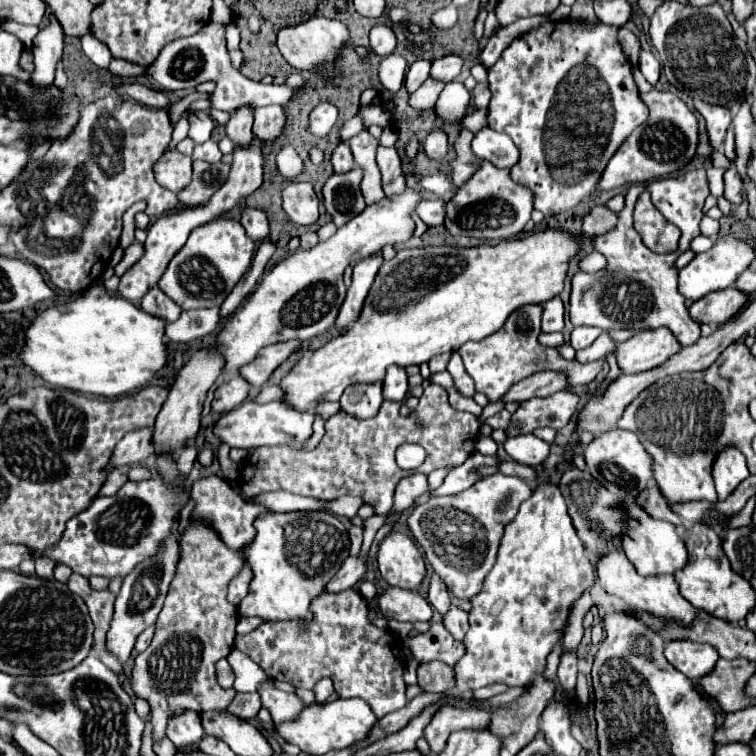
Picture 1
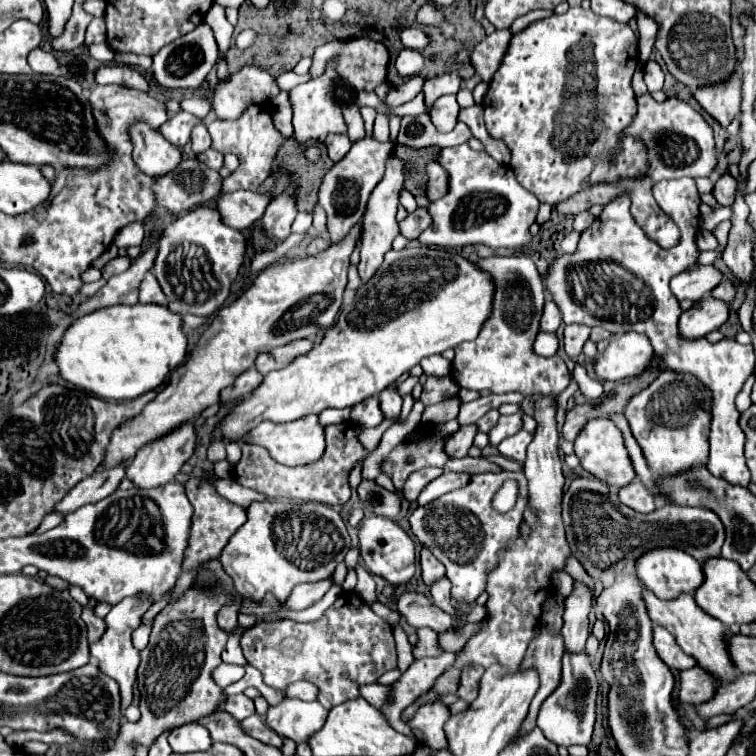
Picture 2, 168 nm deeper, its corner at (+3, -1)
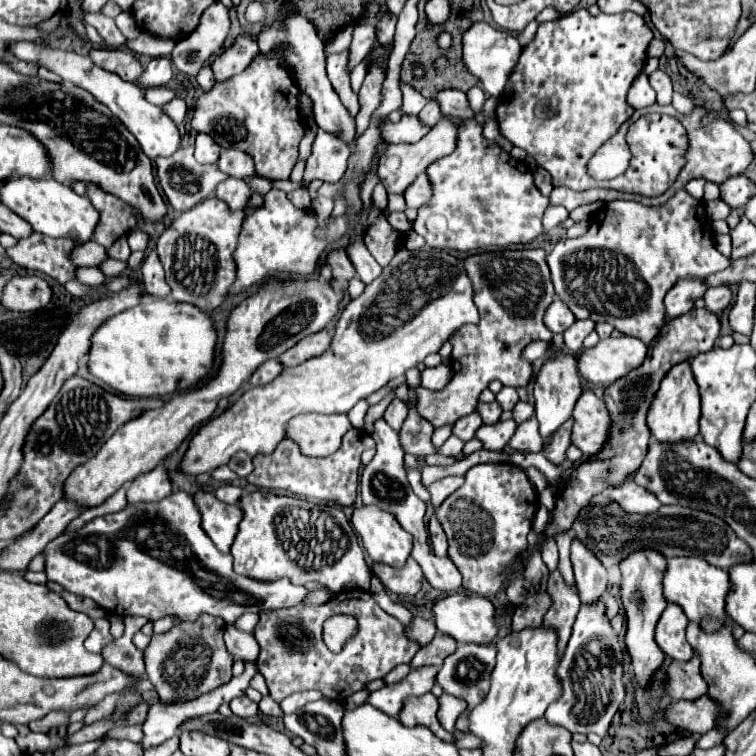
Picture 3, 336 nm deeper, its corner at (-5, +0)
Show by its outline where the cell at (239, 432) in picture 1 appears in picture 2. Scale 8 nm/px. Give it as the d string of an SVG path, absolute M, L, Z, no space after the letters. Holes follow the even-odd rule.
M308 415L308 417L302 417L302 419L296 419L296 421L290 421L290 423L272 423L272 421L264 421L260 423L253 432L246 434L240 441L242 443L255 443L260 447L266 447L270 451L270 455L282 463L282 465L306 465L306 463L312 463L316 461L324 449L326 449L326 443L324 443L324 427L318 423L318 415Z

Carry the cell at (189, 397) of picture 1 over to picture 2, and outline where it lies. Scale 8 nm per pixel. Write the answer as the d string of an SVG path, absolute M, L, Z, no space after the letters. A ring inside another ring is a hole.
M188 421L188 425L184 425L184 427L172 429L172 433L168 433L168 437L164 437L160 441L152 441L152 445L144 445L144 449L140 449L140 453L136 453L134 461L128 465L126 477L132 479L136 483L136 487L142 487L142 489L152 489L156 485L164 485L164 483L172 481L174 475L182 469L182 465L192 457L194 447L196 447L196 427L194 427L194 421Z

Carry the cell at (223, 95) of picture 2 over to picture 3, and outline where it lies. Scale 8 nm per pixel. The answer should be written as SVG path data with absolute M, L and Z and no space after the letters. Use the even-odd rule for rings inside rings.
M242 32L230 48L226 48L222 54L214 58L214 62L210 62L214 78L226 80L228 76L242 72L256 54L258 54L258 44L254 36L250 32Z

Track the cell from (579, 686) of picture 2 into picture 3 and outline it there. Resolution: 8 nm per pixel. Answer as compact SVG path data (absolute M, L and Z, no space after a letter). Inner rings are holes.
M604 596L596 600L596 604L582 604L572 628L572 636L562 654L562 662L558 666L564 694L546 710L546 720L550 724L568 728L572 734L594 732L598 736L604 736L626 696L626 686L622 678L624 656L626 648L614 634L610 618L606 616Z

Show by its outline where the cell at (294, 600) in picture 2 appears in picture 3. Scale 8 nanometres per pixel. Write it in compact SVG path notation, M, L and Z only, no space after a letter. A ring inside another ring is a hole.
M174 492L174 494L166 496L164 500L160 500L156 504L154 502L148 502L148 504L128 504L122 512L94 518L84 528L80 528L76 532L62 534L56 540L52 540L46 546L44 552L46 552L46 576L48 576L48 580L60 584L66 592L92 598L100 608L104 608L108 614L114 614L114 616L132 616L134 614L134 616L144 616L148 620L158 620L162 616L174 616L174 624L180 624L180 622L196 622L202 614L210 614L210 616L222 618L226 624L232 624L234 620L238 620L246 612L264 612L264 610L272 610L272 608L274 610L276 608L290 608L290 606L300 604L304 600L304 596L306 596L306 588L304 586L294 586L294 584L290 584L290 580L262 582L262 580L252 580L248 576L236 574L232 570L232 556L216 552L216 546L212 544L212 540L208 540L208 536L204 536L204 530L200 528L200 512L198 512L192 496L186 494L186 492Z

